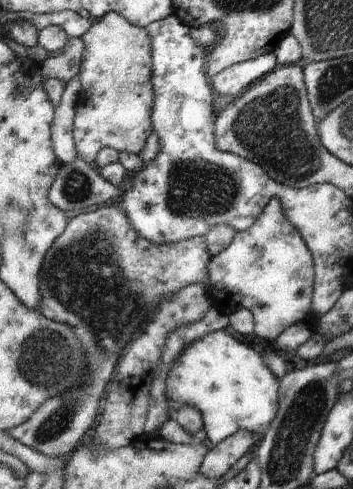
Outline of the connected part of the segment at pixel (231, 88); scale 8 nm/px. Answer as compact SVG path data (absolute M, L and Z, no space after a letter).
M274 52L262 54L256 59L226 67L224 71L212 77L210 84L222 97L236 99L236 97L242 96L250 85L260 81L261 77L274 71L277 66Z

